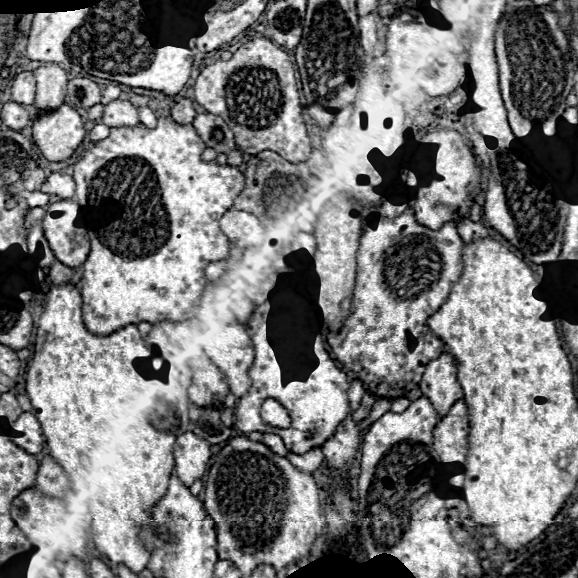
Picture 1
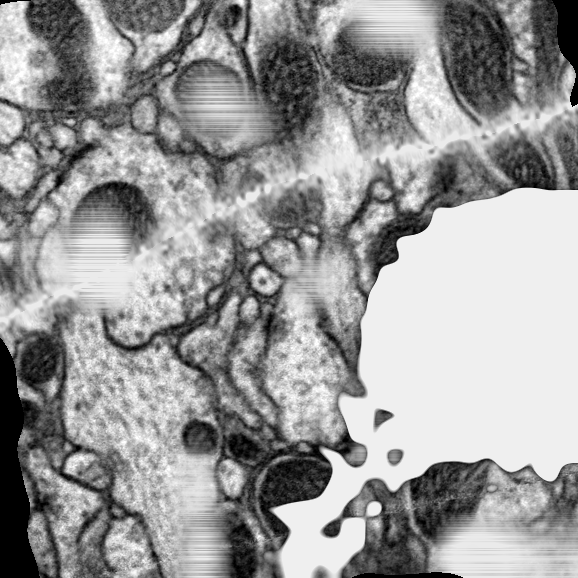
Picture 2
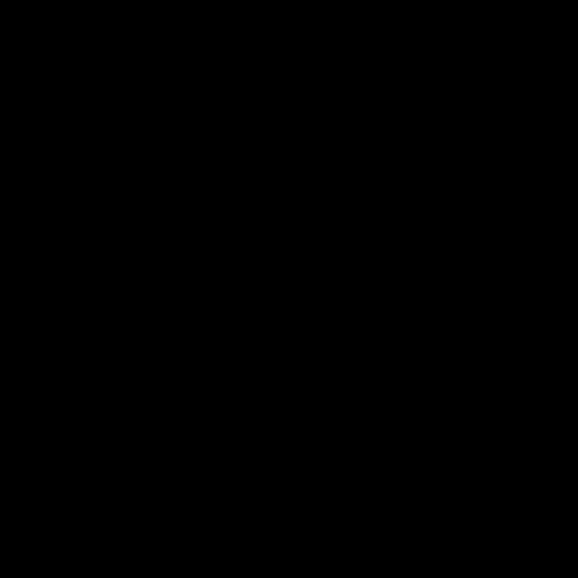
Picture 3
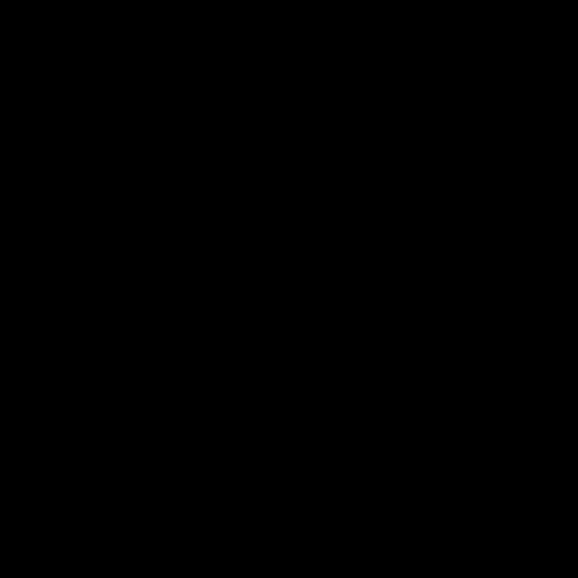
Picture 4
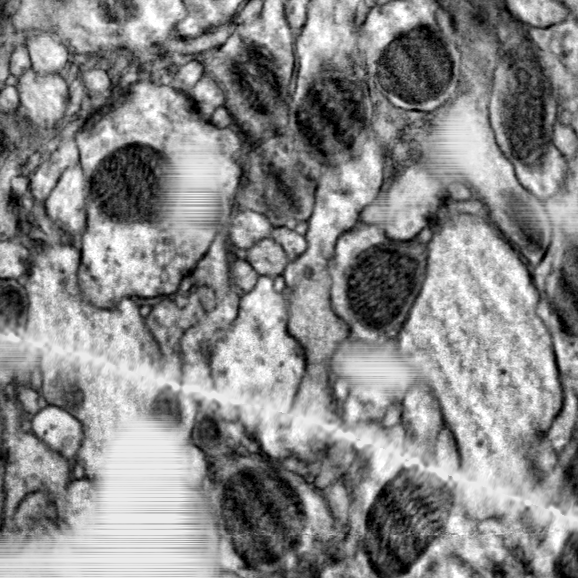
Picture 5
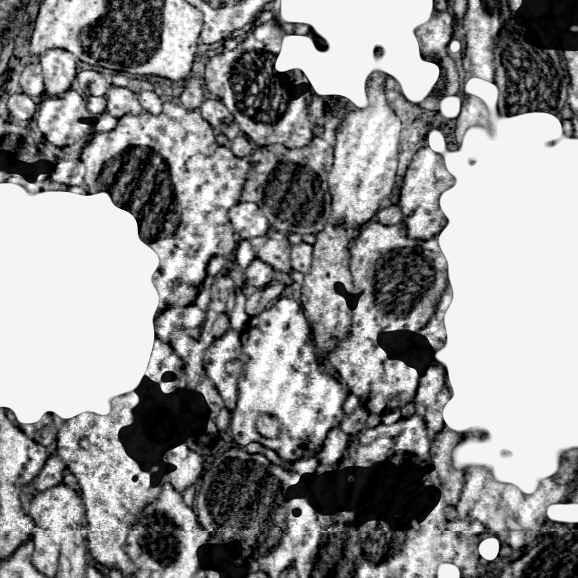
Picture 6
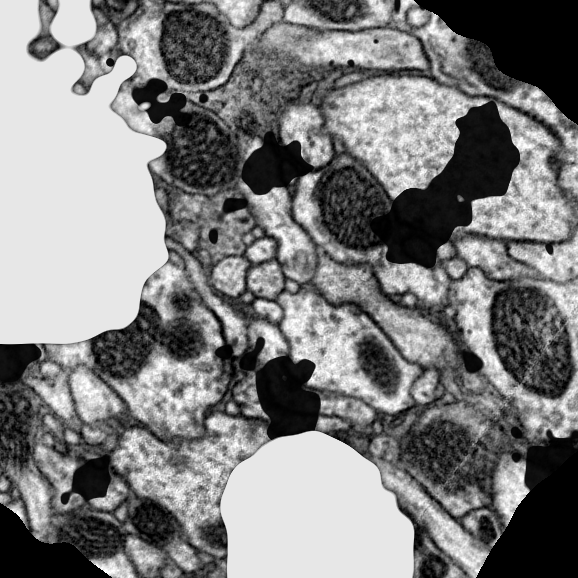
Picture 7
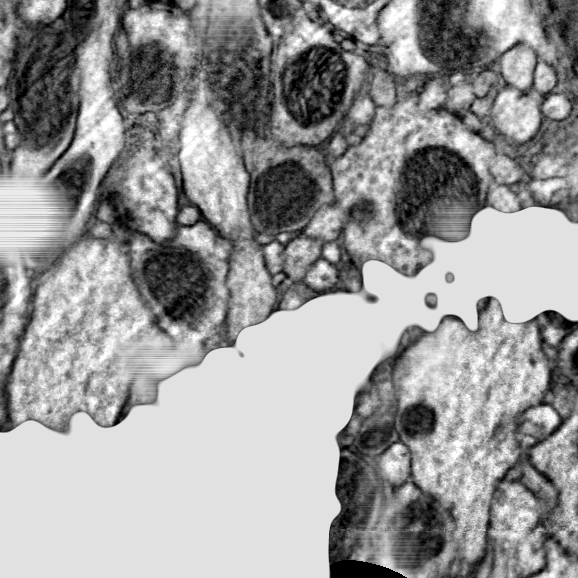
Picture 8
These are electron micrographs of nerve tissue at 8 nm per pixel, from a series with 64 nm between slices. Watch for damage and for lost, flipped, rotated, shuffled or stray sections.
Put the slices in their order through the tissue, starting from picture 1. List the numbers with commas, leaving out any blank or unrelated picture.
1, 6, 8, 2, 5, 7

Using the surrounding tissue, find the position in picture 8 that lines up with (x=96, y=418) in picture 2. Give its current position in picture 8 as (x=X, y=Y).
(x=516, y=376)

